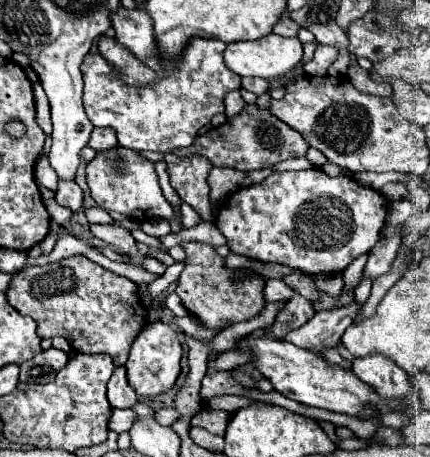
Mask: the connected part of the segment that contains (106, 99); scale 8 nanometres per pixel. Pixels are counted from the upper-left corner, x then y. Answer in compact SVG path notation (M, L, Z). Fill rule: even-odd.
M194 39L182 53L180 69L162 75L158 83L150 87L142 87L142 89L124 85L120 77L116 77L116 71L102 59L100 53L88 53L86 61L82 63L86 115L94 127L112 127L118 133L118 143L134 151L150 149L150 151L170 153L176 147L190 147L196 133L206 123L210 123L214 115L224 113L224 95L240 87L240 77L234 71L230 71L222 61L224 49L226 49L226 43L218 39Z

